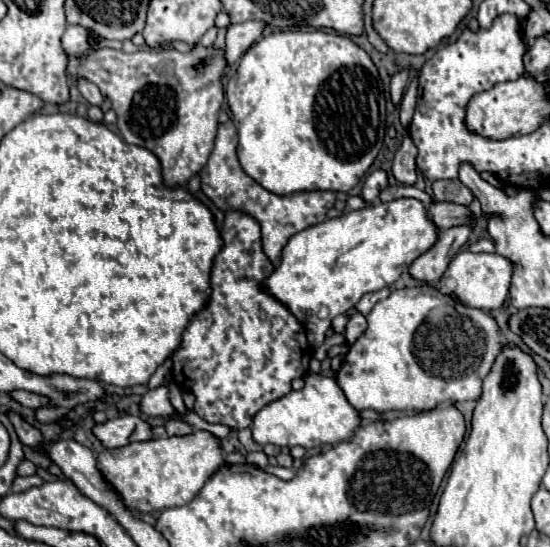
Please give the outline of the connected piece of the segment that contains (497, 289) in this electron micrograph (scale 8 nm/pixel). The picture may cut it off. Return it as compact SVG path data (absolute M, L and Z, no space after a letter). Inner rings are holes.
M461 251L451 259L447 271L437 283L437 289L443 295L459 299L467 307L491 311L499 309L505 303L509 295L509 283L511 283L511 263L505 257L499 257L497 253Z

